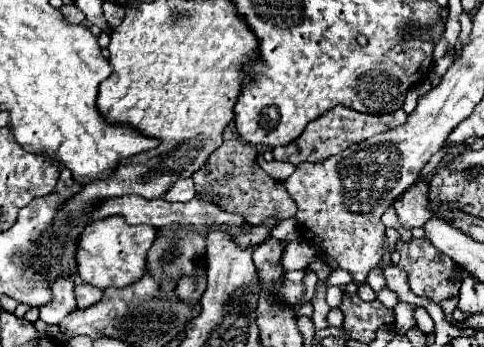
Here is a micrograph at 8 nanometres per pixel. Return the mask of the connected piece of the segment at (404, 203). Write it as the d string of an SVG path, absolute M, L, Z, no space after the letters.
M414 183L400 199L394 201L394 209L404 229L424 227L424 223L432 217L432 211L428 207L428 183Z

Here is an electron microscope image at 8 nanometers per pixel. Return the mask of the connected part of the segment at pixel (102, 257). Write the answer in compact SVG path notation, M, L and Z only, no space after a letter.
M114 215L90 223L78 239L78 277L94 287L126 287L144 275L146 253L156 239L152 225L128 225L124 217Z

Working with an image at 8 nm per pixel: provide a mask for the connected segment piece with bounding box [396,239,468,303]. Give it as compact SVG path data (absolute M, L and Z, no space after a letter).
M412 239L410 243L402 243L398 241L396 245L396 251L400 253L400 263L398 267L408 271L408 279L410 279L410 289L420 295L420 297L428 297L436 303L452 297L452 295L458 295L458 289L460 289L460 281L454 281L454 275L460 273L462 279L468 277L466 271L458 269L458 265L446 257L444 253L440 253L436 247L432 247L430 241L426 239Z

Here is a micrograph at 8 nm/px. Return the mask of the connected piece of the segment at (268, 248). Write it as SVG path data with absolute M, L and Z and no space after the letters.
M270 237L266 243L254 249L252 259L264 281L280 279L284 275L284 269L280 267L280 261L278 261L280 257L282 257L282 243L276 241L274 237Z

